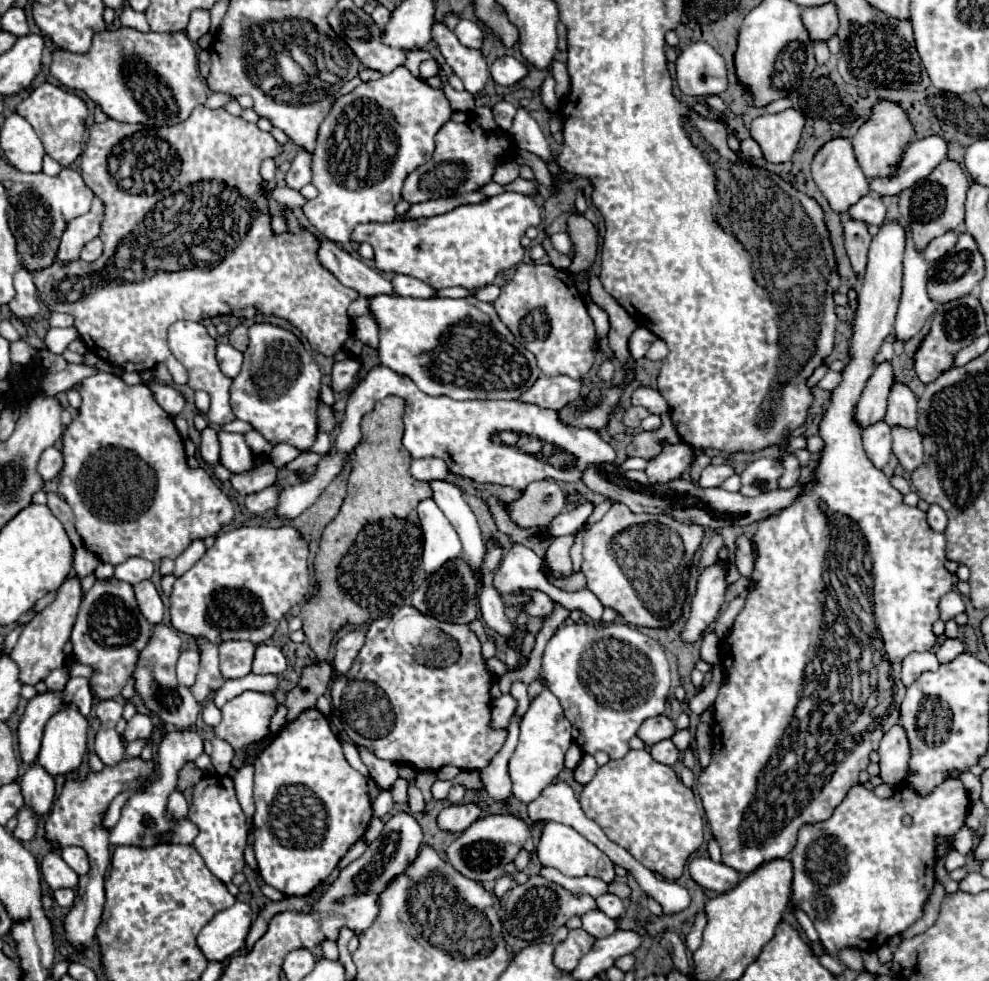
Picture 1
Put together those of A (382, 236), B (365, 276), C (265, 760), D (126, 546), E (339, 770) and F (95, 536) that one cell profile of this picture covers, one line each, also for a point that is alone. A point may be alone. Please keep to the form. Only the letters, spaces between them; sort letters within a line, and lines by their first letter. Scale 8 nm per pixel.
A
B
C E
D F

